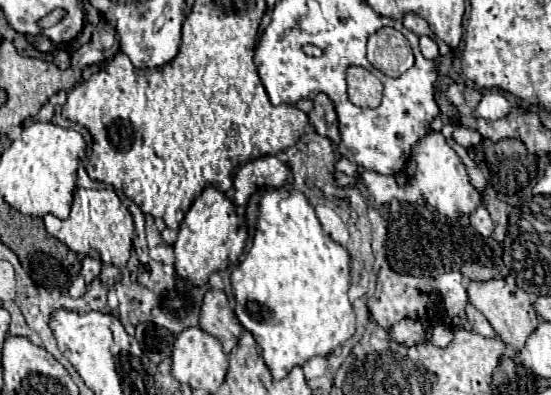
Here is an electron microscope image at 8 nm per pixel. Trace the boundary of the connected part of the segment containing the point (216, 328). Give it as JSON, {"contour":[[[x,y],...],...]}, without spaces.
{"contour":[[[211,289],[203,299],[199,327],[205,333],[219,339],[223,345],[223,351],[227,355],[239,343],[239,337],[243,333],[243,327],[237,321],[235,313],[227,307],[227,295],[223,291],[215,291],[215,289]]]}

